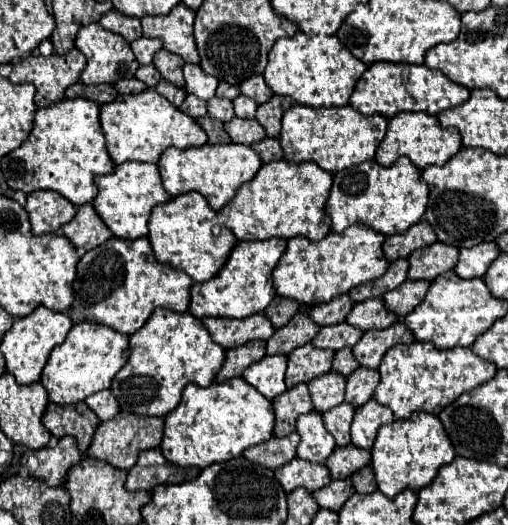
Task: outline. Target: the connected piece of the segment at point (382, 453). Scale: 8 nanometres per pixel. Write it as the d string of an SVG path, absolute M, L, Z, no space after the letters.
M417 411L409 419L397 419L379 429L377 441L373 445L373 471L379 491L393 499L401 489L419 491L429 485L439 467L447 465L455 457L455 449L441 427L441 419L431 413Z

